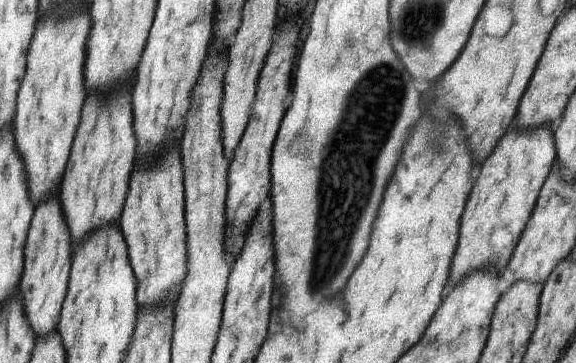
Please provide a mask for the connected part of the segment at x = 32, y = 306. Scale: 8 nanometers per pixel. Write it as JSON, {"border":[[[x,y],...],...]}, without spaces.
{"border":[[[52,198],[46,204],[38,206],[36,216],[32,220],[32,232],[28,234],[26,248],[25,270],[19,285],[25,316],[37,339],[48,337],[59,326],[71,280],[73,258],[68,226],[64,222],[60,202]]]}

